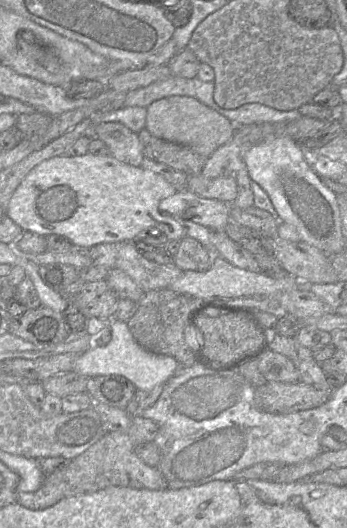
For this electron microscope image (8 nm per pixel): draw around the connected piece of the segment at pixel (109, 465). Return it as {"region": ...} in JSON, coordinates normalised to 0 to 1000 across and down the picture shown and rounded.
{"region":[[[406,788],[380,790],[366,818],[311,818],[245,856],[207,869],[193,884],[133,900],[107,930],[55,934],[46,951],[89,966],[121,966],[184,943],[259,936],[320,920],[429,928],[478,926],[481,911],[461,890],[415,877],[389,858],[395,843],[444,835],[455,814],[458,807],[441,795]]]}

